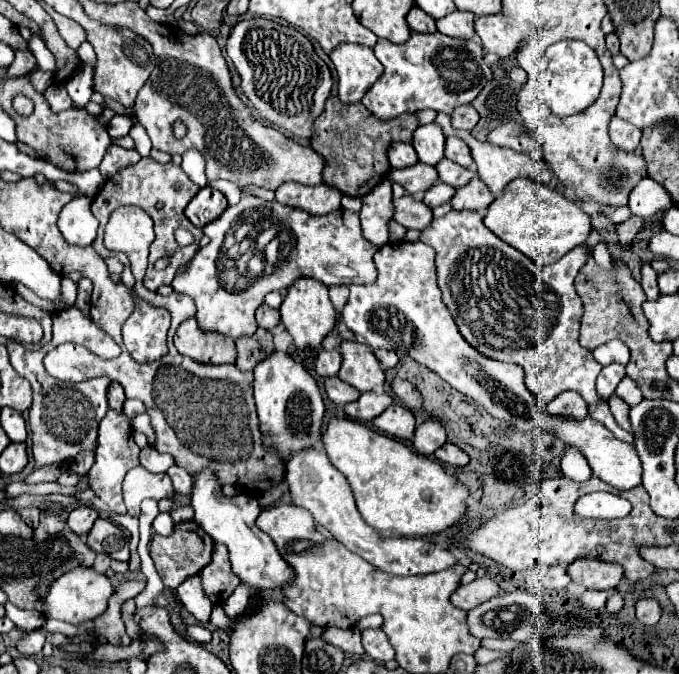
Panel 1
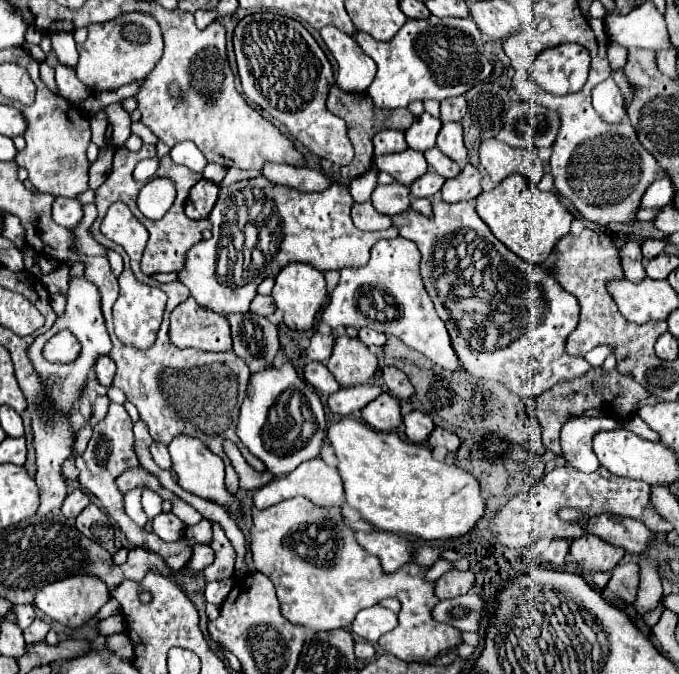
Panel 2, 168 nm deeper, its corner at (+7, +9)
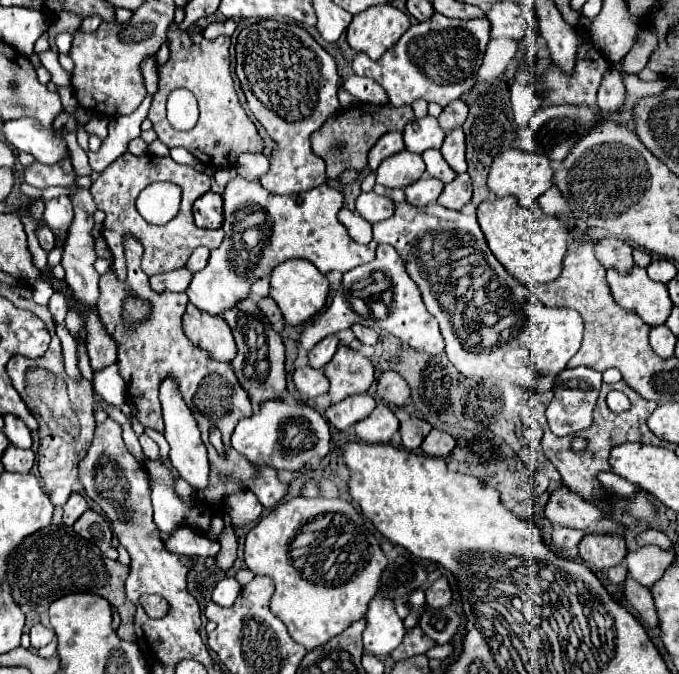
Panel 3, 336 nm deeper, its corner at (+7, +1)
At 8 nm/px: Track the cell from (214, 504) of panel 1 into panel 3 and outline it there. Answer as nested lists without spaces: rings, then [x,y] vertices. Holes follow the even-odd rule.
[[[165,379],[161,383],[159,399],[161,399],[161,407],[163,407],[163,419],[165,419],[165,439],[167,439],[170,447],[169,460],[173,463],[173,467],[177,469],[179,477],[191,484],[195,490],[207,487],[209,485],[209,471],[211,471],[211,465],[209,465],[209,459],[207,459],[207,447],[201,441],[201,433],[197,429],[195,417],[191,415],[189,407],[181,399],[175,381]]]

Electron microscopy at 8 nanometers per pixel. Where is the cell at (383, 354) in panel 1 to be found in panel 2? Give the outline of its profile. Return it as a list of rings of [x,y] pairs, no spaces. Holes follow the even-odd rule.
[[[369,327],[359,329],[359,339],[361,339],[367,347],[381,347],[381,345],[385,345],[385,335],[379,333],[379,331],[373,331],[373,329],[369,329]]]

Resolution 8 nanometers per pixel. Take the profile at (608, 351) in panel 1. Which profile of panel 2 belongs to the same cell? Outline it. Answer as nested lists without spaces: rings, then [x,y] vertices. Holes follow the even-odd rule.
[[[601,345],[601,347],[597,347],[597,349],[591,349],[591,351],[585,355],[585,361],[587,361],[591,367],[601,367],[603,361],[605,361],[605,357],[607,357],[609,353],[611,353],[611,349],[605,347],[605,345]]]

